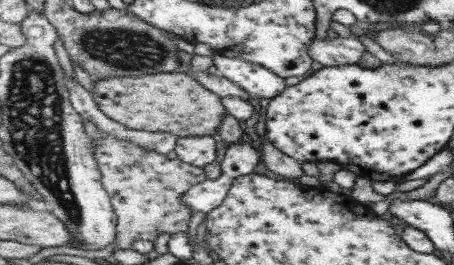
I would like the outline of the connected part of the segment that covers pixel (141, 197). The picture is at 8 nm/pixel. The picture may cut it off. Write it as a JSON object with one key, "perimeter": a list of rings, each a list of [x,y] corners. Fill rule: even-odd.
{"perimeter":[[[99,131],[100,140],[94,140],[96,145],[95,157],[99,161],[100,171],[103,174],[103,185],[111,198],[115,211],[118,214],[118,233],[116,233],[115,249],[134,249],[138,240],[154,241],[160,233],[180,233],[190,229],[192,221],[192,208],[184,204],[182,198],[196,185],[207,181],[207,170],[203,167],[192,165],[180,158],[170,159],[168,155],[154,150],[142,148],[130,140],[124,140],[110,132]]]}

